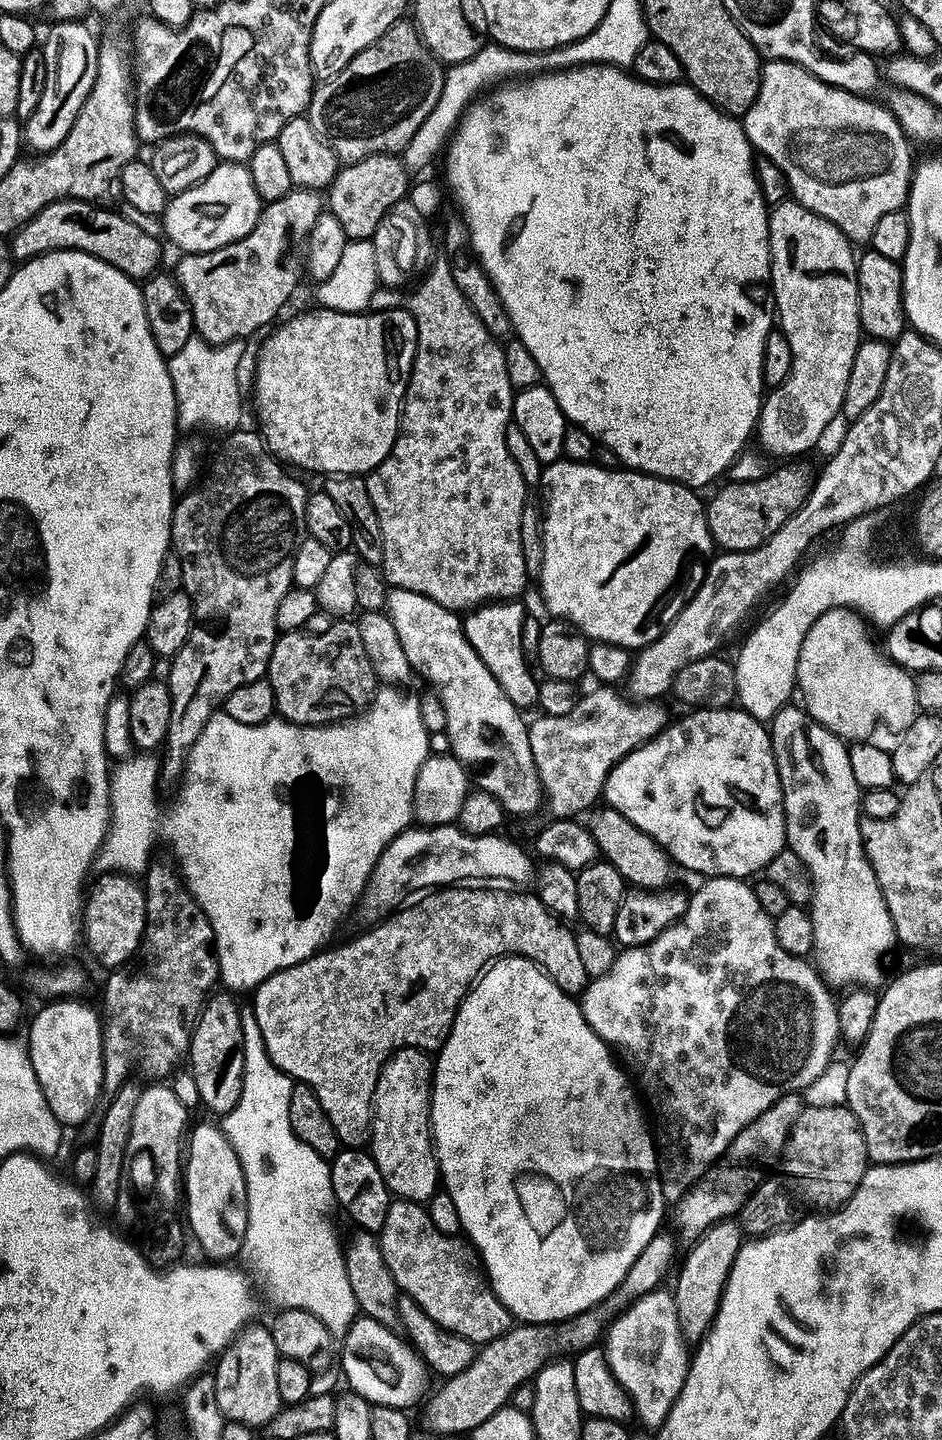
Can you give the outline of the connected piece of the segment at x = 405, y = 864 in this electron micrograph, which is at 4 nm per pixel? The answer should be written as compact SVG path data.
M459 823L437 828L409 828L394 838L382 854L368 890L358 905L358 916L365 920L365 925L375 926L399 912L413 898L433 890L464 886L469 882L488 882L484 880L508 880L512 883L509 885L518 888L533 883L536 865L520 845L509 843L502 837L498 834L471 836Z

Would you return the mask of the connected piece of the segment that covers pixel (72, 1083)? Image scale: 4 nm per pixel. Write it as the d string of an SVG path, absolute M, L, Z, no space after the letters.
M56 1000L42 1009L30 1028L28 1057L44 1101L65 1129L76 1128L96 1108L104 1092L103 1019L82 1000Z

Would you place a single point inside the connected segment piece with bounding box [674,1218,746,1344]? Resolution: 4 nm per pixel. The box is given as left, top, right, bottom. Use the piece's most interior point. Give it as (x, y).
(701, 1284)

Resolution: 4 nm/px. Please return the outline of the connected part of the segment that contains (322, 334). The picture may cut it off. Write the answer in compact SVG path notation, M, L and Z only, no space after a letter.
M403 307L393 308L391 312L373 311L371 314L315 311L308 312L305 316L296 316L293 320L285 319L271 333L273 336L260 348L260 357L256 360L256 416L260 419L258 431L264 437L264 445L269 452L285 466L291 466L293 469L301 468L304 472L325 472L324 476L328 478L348 476L364 478L369 472L382 466L382 462L386 462L386 458L396 445L400 433L400 414L404 411L404 397L408 395L408 381L412 378L412 364L416 360L418 326L411 311Z

